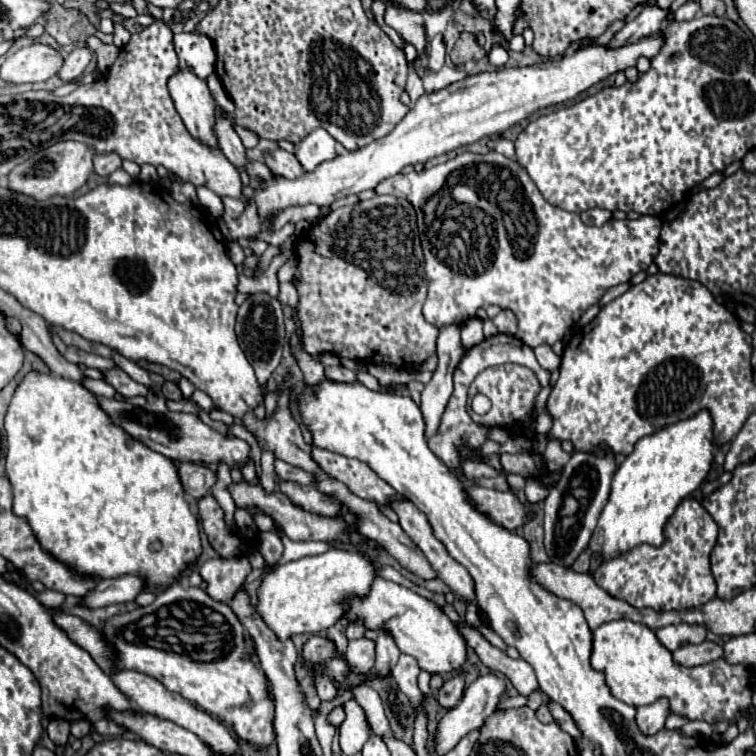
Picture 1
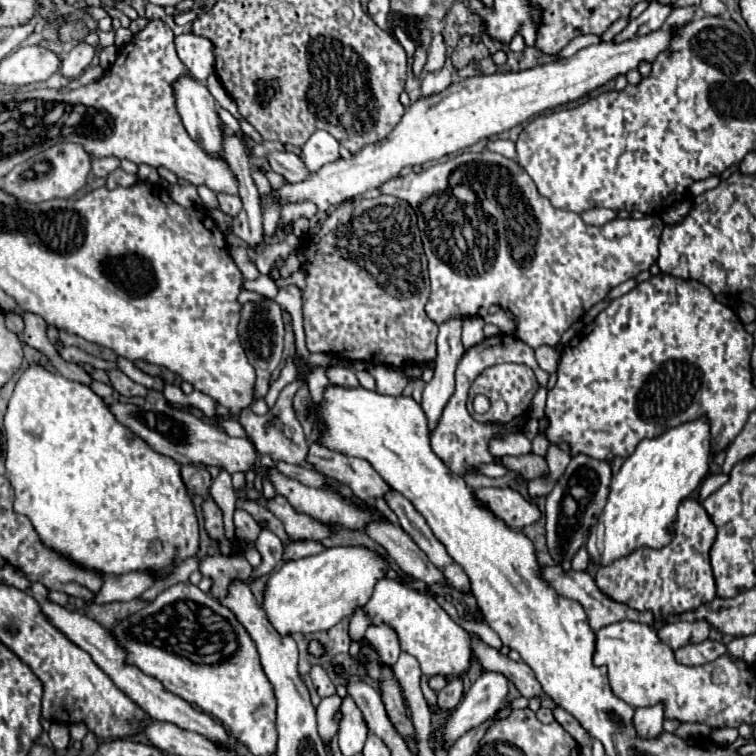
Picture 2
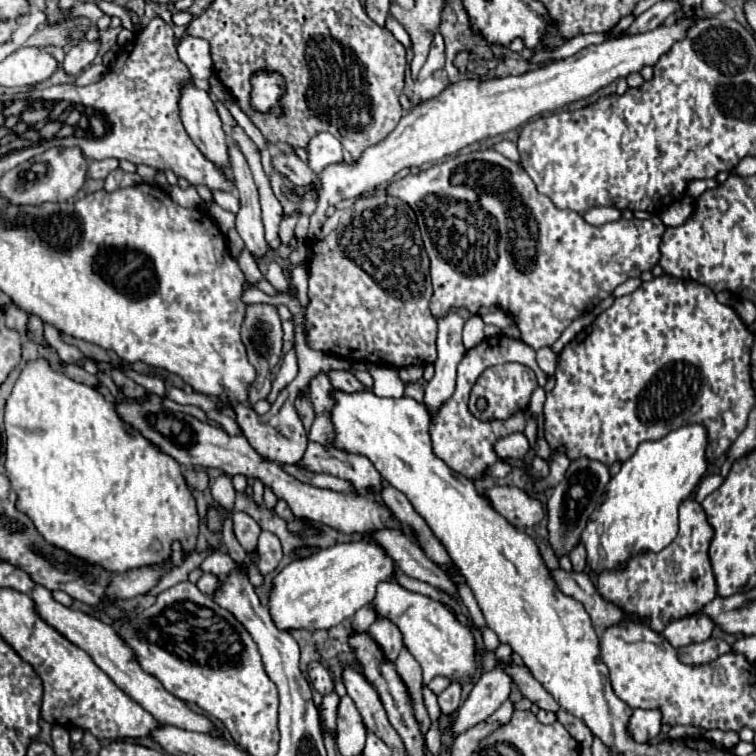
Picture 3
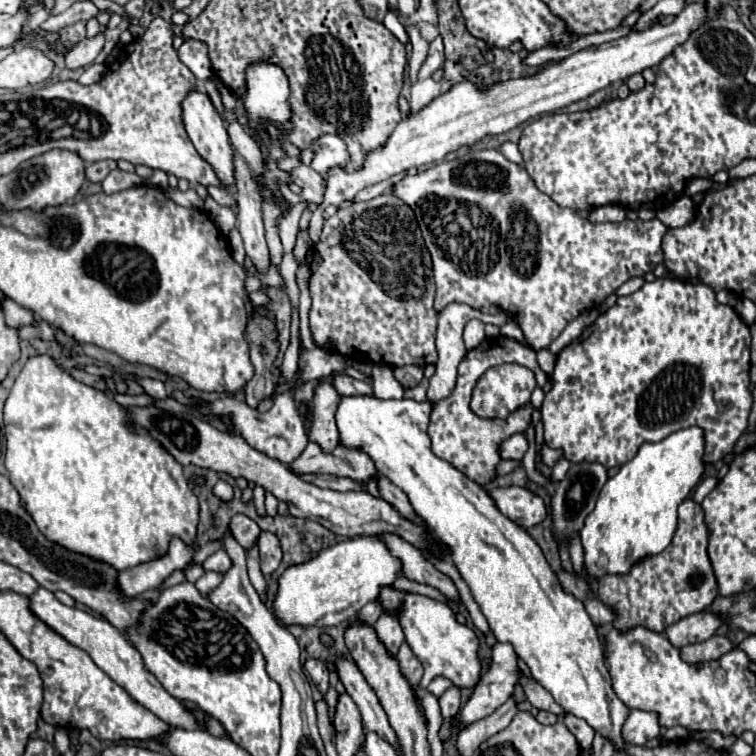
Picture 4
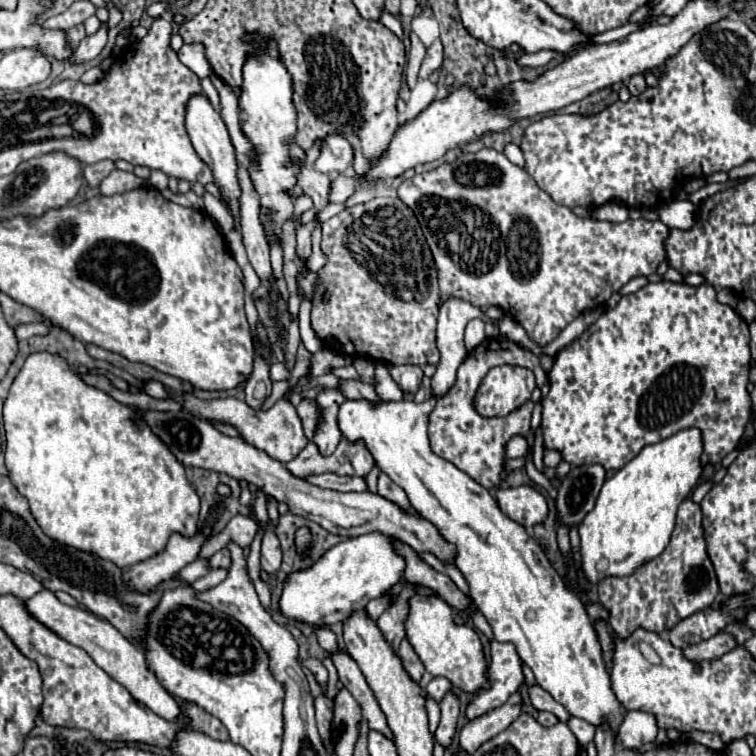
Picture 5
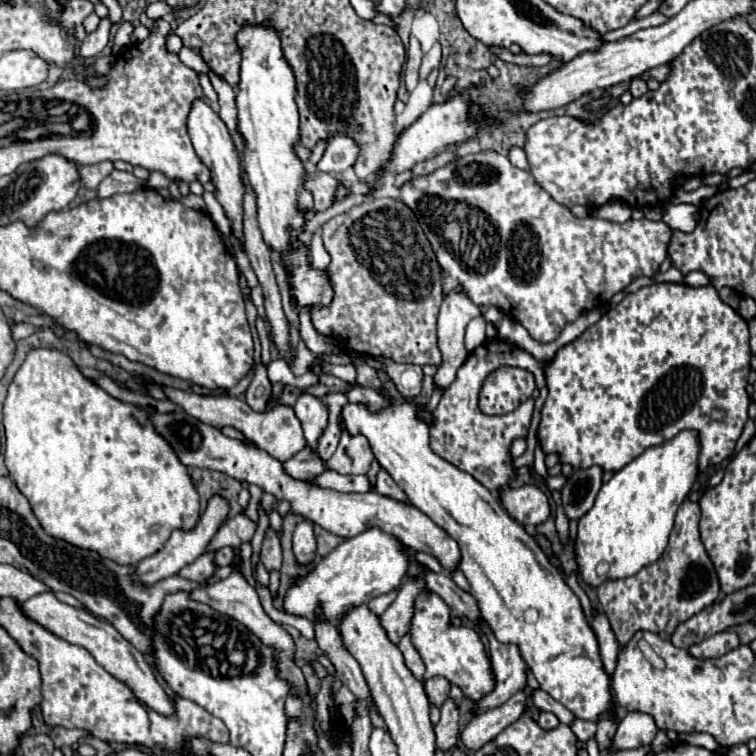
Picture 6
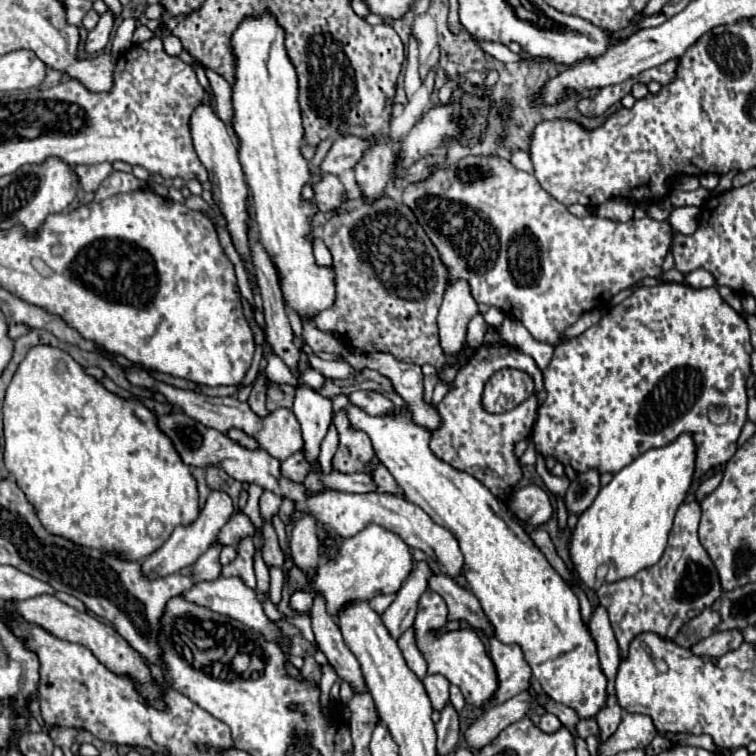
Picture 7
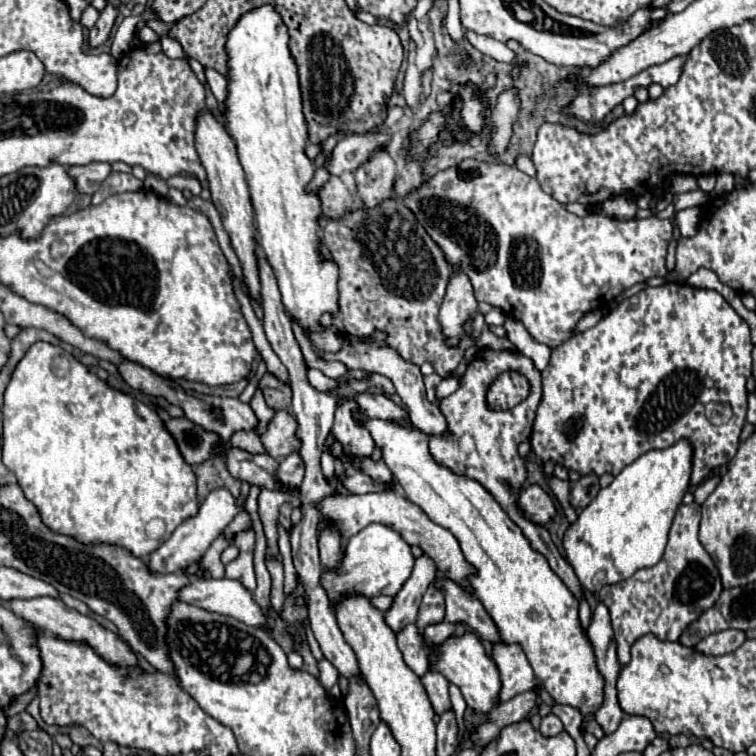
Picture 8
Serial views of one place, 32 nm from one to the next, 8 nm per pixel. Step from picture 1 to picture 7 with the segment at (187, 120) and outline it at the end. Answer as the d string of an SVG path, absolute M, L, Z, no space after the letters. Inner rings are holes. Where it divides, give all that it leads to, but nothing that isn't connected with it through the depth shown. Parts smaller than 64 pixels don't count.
M198 104L194 108L194 114L190 116L190 134L192 134L194 150L200 158L200 162L208 168L210 182L212 182L212 194L214 194L214 200L218 202L218 206L220 206L220 210L228 222L232 242L234 242L238 254L244 260L248 260L248 272L250 272L250 276L254 276L254 268L250 262L250 250L248 250L248 234L246 234L248 232L248 228L246 228L246 222L248 222L248 210L246 210L248 186L246 186L246 180L242 174L242 166L238 162L236 138L208 104Z

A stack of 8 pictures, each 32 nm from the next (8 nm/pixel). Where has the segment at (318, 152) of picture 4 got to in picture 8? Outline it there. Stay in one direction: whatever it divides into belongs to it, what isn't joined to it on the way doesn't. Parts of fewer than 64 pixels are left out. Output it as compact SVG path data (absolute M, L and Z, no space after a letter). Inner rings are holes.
M370 132L370 134L348 134L344 138L338 140L338 144L332 148L330 158L324 162L324 168L334 174L340 176L342 172L350 170L354 172L362 162L366 162L366 158L370 158L370 154L382 146L390 144L390 134L386 132Z

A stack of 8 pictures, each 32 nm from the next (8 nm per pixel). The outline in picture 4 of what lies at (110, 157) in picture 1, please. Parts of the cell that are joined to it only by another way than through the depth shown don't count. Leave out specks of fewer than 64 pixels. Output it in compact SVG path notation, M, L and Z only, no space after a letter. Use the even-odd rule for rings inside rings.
M102 160L86 164L86 178L90 182L102 182L116 168L116 160Z

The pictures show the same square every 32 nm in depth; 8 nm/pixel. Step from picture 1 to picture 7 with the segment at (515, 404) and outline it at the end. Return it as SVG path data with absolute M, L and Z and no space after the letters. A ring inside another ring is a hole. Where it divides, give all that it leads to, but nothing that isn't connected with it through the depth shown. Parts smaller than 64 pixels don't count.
M504 368L492 374L492 378L486 382L482 394L482 408L490 414L502 414L516 408L532 394L534 380L526 372Z

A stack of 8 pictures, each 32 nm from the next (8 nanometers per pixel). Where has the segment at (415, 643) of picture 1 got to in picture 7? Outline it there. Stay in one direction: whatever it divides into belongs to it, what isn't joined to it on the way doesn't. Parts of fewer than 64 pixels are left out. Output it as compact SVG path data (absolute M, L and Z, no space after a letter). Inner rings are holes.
M426 590L418 600L418 612L416 620L412 624L416 644L428 664L428 674L442 674L450 680L450 684L456 684L466 702L474 704L476 708L484 710L488 708L488 700L498 688L498 676L494 670L492 660L488 658L484 644L480 642L478 634L472 628L458 628L454 632L442 632L442 628L448 622L448 608L440 594Z

